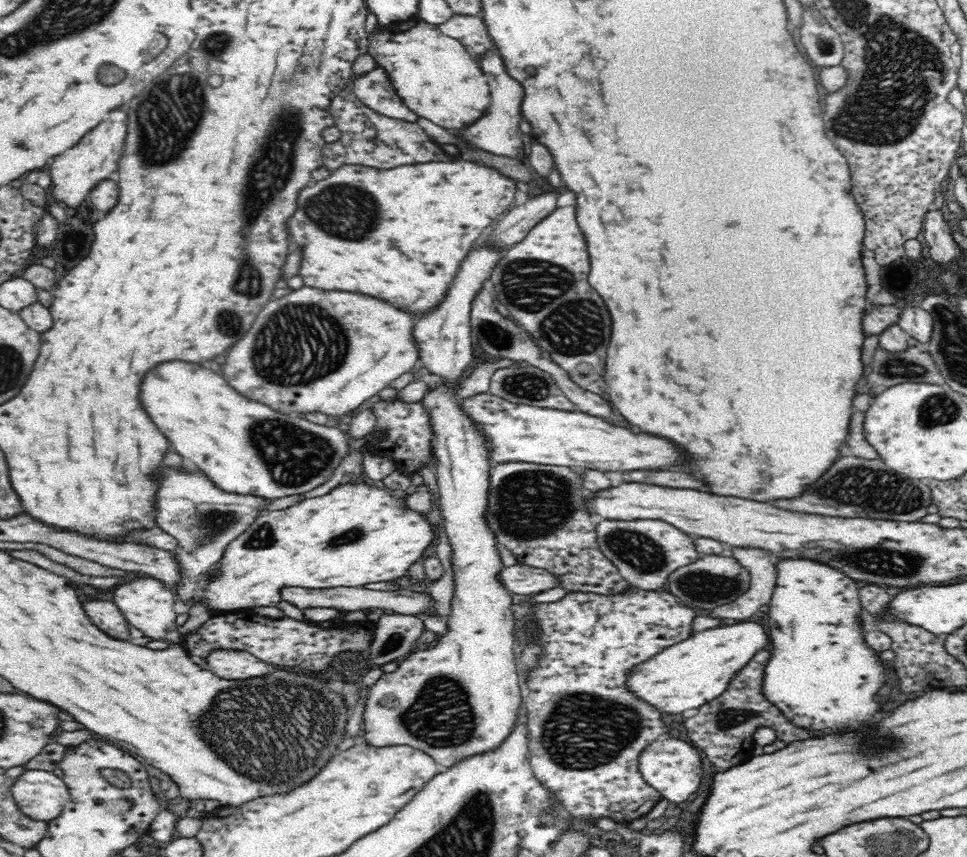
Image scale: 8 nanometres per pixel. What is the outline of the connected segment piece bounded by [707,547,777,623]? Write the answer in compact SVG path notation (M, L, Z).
M732 547L731 556L734 557L740 564L746 568L750 573L751 583L750 588L744 593L738 596L736 600L713 608L709 615L714 618L718 618L725 623L739 622L747 620L750 616L754 616L758 612L760 606L769 604L772 598L773 590L777 583L777 568L775 567L774 553L766 551L760 548L740 548Z

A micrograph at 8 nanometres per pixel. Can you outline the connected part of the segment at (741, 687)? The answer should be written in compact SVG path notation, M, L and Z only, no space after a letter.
M768 650L758 652L756 658L748 662L748 668L742 674L735 676L728 689L724 690L719 698L698 707L697 714L684 720L684 728L692 744L698 750L702 750L706 758L718 768L738 766L746 762L748 758L752 758L755 745L754 733L760 726L772 728L777 738L785 743L815 738L815 734L794 725L792 723L794 720L788 720L788 717L762 693L765 682L764 670L766 670L768 658L770 658Z

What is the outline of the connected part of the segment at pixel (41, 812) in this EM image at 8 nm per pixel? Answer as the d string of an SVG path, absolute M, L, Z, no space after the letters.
M24 770L11 791L19 810L42 822L60 816L69 802L69 790L63 778L45 770Z

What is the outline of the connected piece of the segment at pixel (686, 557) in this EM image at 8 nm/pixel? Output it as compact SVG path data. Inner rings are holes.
M656 519L606 520L597 524L597 543L619 573L631 586L642 590L655 591L665 587L668 576L674 570L696 562L702 556L694 546L692 536L675 526Z

